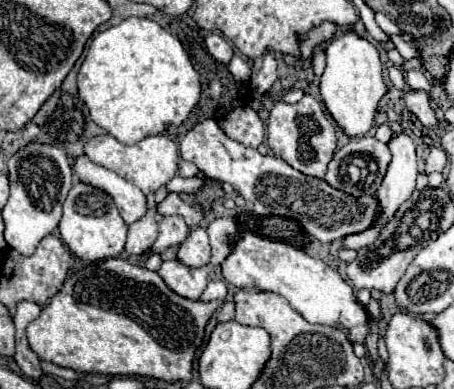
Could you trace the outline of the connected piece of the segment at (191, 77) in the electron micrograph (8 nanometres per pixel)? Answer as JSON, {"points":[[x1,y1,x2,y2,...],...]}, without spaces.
{"points":[[127,18,121,24,99,32,79,68,77,86,93,122,115,136,121,144,137,144,147,136,165,132,169,124,179,126,201,96,199,74,195,72,183,44,149,18]]}

